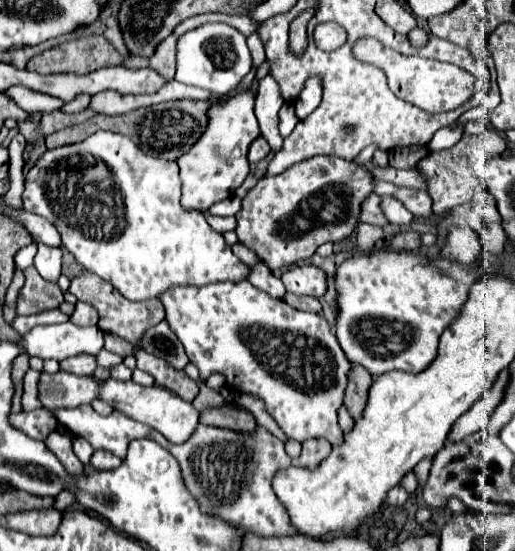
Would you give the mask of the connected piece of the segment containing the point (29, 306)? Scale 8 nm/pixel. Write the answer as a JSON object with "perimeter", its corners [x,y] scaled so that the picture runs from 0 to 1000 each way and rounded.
{"perimeter":[[[56,485],[49,495],[49,517],[33,543],[33,572],[64,572],[91,561],[111,561],[122,550],[122,528],[111,514],[95,514],[76,503],[68,485]]]}

